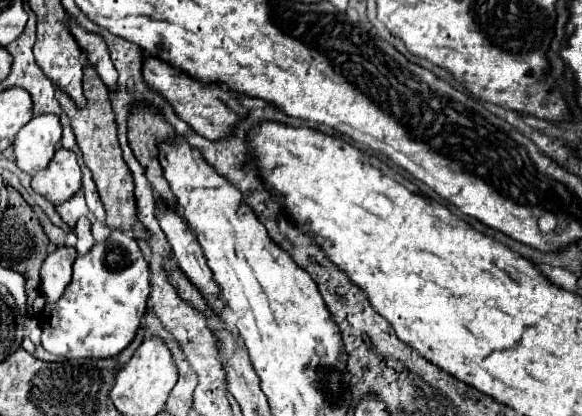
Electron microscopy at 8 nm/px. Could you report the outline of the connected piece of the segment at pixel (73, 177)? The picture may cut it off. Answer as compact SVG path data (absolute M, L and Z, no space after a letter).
M58 149L50 165L32 177L32 189L58 205L68 201L82 187L82 171L76 155L68 149Z

